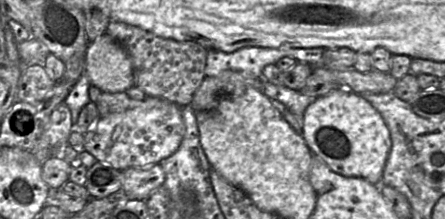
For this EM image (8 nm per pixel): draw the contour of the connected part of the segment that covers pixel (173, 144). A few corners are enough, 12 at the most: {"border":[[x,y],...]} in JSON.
{"border":[[148,96],[100,117],[84,150],[117,170],[158,164],[185,134],[182,107]]}

